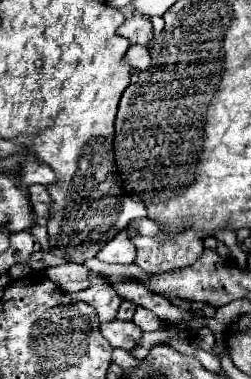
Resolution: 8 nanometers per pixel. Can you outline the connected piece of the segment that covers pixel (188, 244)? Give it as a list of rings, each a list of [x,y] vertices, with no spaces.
[[[140,218],[140,220],[130,222],[130,226],[128,226],[126,230],[128,230],[128,234],[130,234],[130,240],[132,240],[134,246],[136,246],[136,260],[134,260],[134,264],[140,266],[140,268],[142,268],[144,272],[148,272],[148,274],[176,272],[176,270],[182,270],[182,268],[186,268],[186,266],[192,266],[192,264],[200,258],[200,254],[202,254],[202,250],[204,250],[202,240],[198,240],[198,236],[192,234],[192,232],[182,232],[182,234],[178,234],[178,236],[166,240],[166,242],[156,240],[156,236],[160,234],[162,226],[158,226],[156,222],[150,222],[148,218]]]

